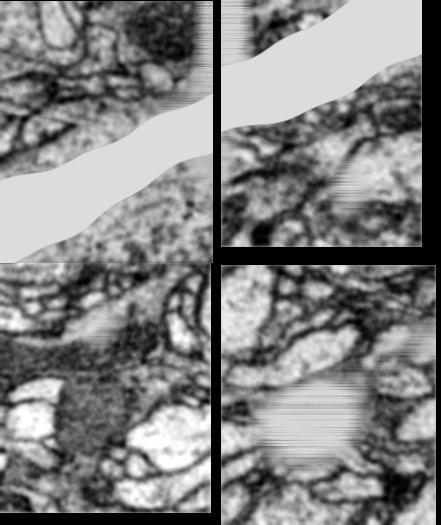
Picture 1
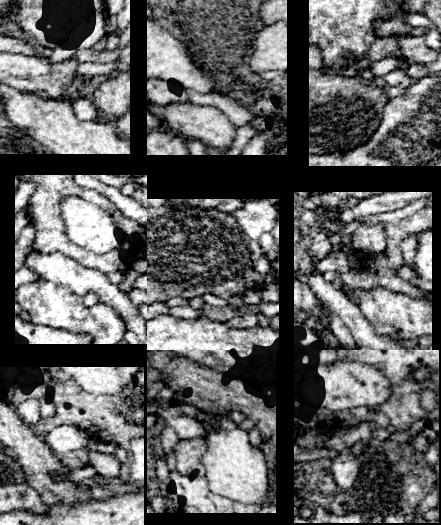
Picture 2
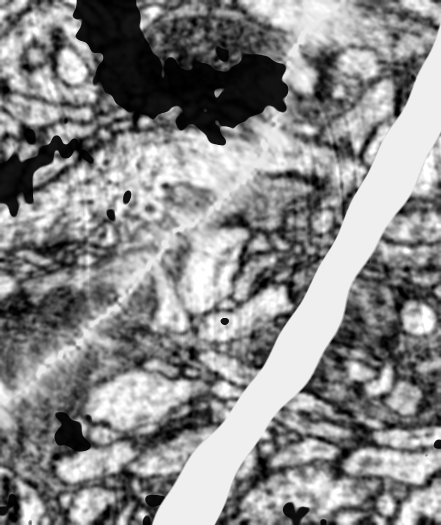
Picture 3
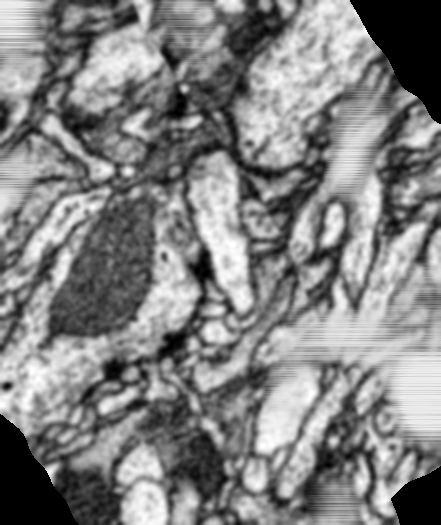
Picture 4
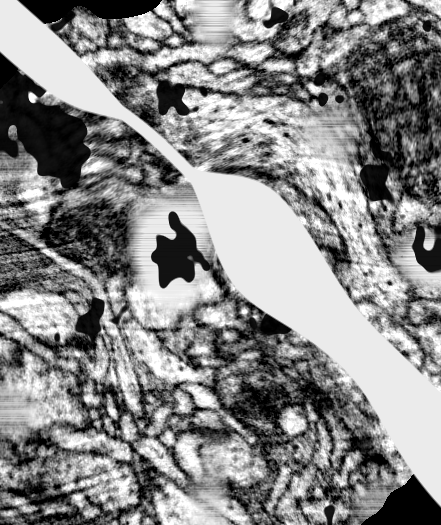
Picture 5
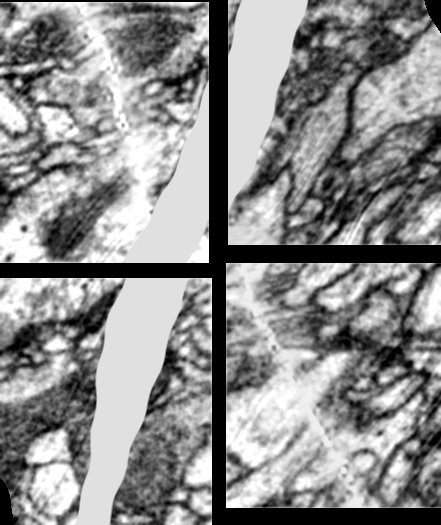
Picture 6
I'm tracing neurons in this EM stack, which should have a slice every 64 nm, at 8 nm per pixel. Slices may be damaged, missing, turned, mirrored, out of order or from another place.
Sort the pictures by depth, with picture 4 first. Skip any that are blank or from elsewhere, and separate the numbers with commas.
4, 6, 1, 3, 5, 2

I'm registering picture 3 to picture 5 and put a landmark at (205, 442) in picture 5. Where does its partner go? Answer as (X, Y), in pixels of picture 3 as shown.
(381, 395)

